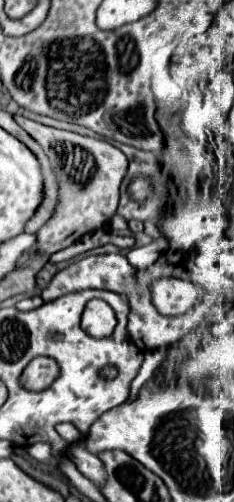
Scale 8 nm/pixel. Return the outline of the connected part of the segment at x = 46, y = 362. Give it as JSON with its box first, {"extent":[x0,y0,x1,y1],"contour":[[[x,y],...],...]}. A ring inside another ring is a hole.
{"extent":[22,358,58,392],"contour":[[[34,358],[24,370],[22,384],[30,391],[40,392],[56,380],[58,364],[52,358]]]}

